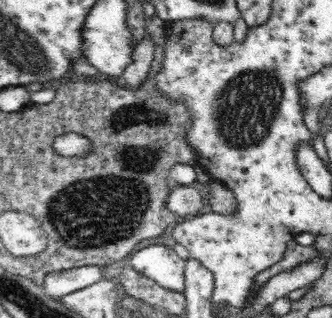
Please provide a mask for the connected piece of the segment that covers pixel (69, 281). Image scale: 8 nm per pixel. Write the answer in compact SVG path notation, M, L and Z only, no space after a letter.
M94 264L63 271L54 271L45 276L42 289L44 289L46 295L60 300L63 296L90 286L104 278L104 269L105 267L101 264Z

